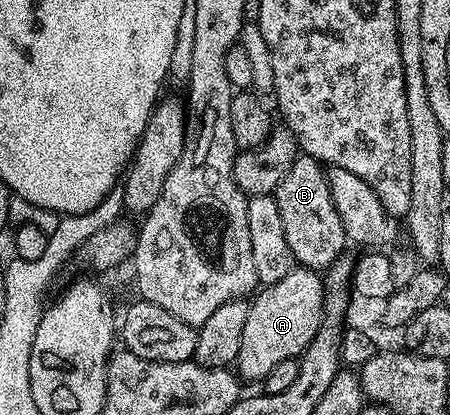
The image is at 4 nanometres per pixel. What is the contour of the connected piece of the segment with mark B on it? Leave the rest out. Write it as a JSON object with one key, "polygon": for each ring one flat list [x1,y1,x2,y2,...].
{"polygon":[[300,155,292,163,288,175,280,179,272,195,276,199,276,207,280,207,280,219,284,222,288,247,292,247,292,255,301,268,325,271,336,258,343,256,345,249,342,248,348,245,346,232,344,223,340,223,336,203,332,203,323,162,317,161,315,157]]}

